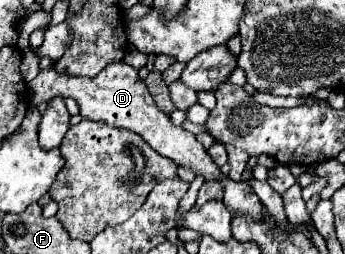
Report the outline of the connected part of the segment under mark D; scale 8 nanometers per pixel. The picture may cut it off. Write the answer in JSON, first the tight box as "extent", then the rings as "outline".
{"extent":[28,61,264,221],"outline":[[[122,61],[110,63],[110,67],[104,67],[104,71],[100,71],[100,75],[96,75],[92,79],[56,73],[56,67],[50,65],[50,67],[42,69],[28,83],[28,93],[30,93],[30,101],[34,105],[38,105],[42,101],[46,103],[54,95],[72,97],[80,105],[82,117],[94,119],[94,121],[100,119],[100,121],[104,121],[104,123],[108,123],[112,127],[130,129],[130,131],[138,133],[162,157],[168,157],[174,163],[178,163],[178,165],[182,165],[186,169],[192,169],[194,173],[202,173],[206,181],[210,181],[210,179],[220,181],[224,185],[224,203],[230,209],[230,213],[250,213],[258,221],[262,221],[260,219],[260,213],[262,213],[264,205],[260,203],[260,199],[256,197],[256,193],[252,191],[252,187],[246,181],[232,181],[224,173],[220,173],[220,169],[216,167],[216,163],[212,163],[212,159],[204,151],[202,143],[198,143],[198,139],[192,133],[184,131],[182,127],[172,125],[170,117],[156,107],[152,95],[148,93],[148,87],[142,81],[136,79],[136,69],[132,69],[130,65],[124,65]]]}

